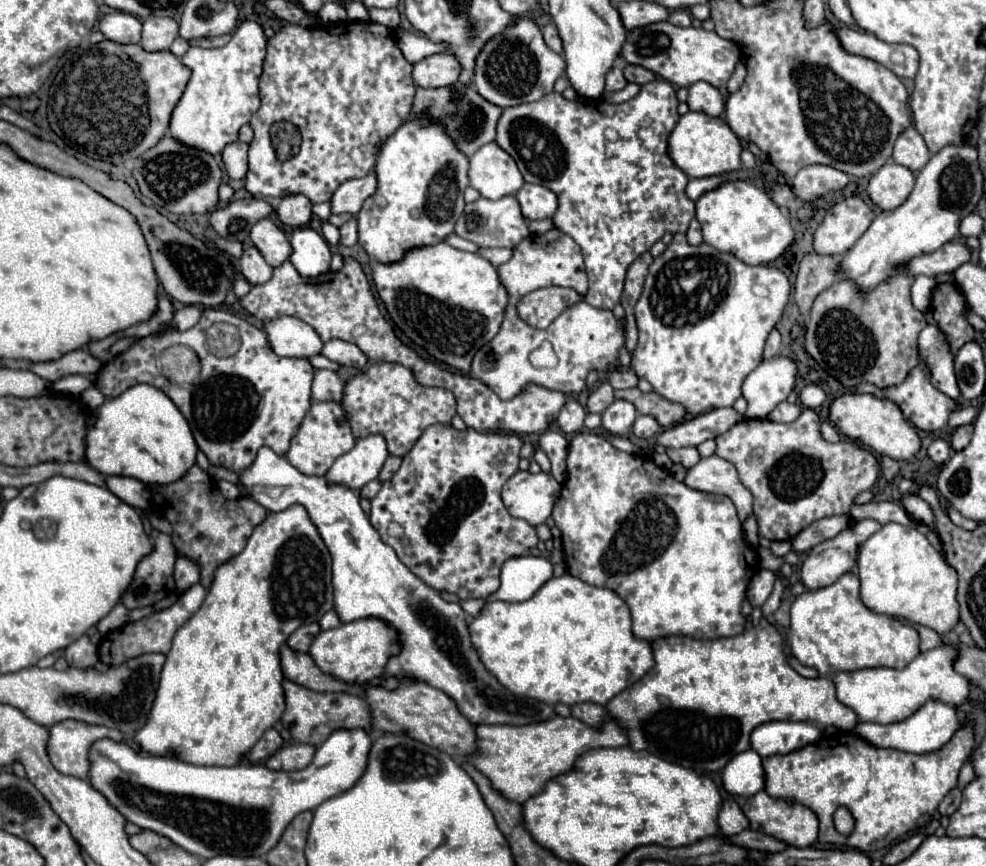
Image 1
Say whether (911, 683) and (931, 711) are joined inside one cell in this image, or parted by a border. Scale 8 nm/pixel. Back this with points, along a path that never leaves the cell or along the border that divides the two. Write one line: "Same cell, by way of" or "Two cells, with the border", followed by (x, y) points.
Two cells, with the border (860, 721), (872, 721), (882, 724), (897, 723), (897, 721), (903, 721), (903, 719), (911, 717), (915, 711), (918, 711), (931, 699), (956, 707)

